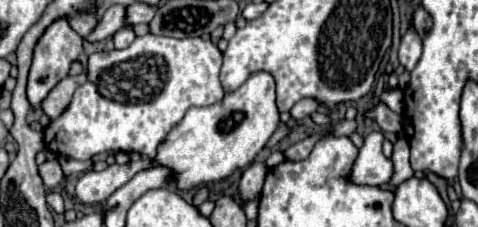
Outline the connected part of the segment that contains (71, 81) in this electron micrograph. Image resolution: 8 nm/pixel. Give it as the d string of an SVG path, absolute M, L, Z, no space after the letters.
M73 76L63 78L63 80L49 92L49 96L43 100L43 104L41 104L43 112L45 112L49 118L61 116L61 114L65 112L65 108L69 106L69 102L71 102L73 92L77 90L77 86L79 86L79 84L77 84L77 80L75 80Z

